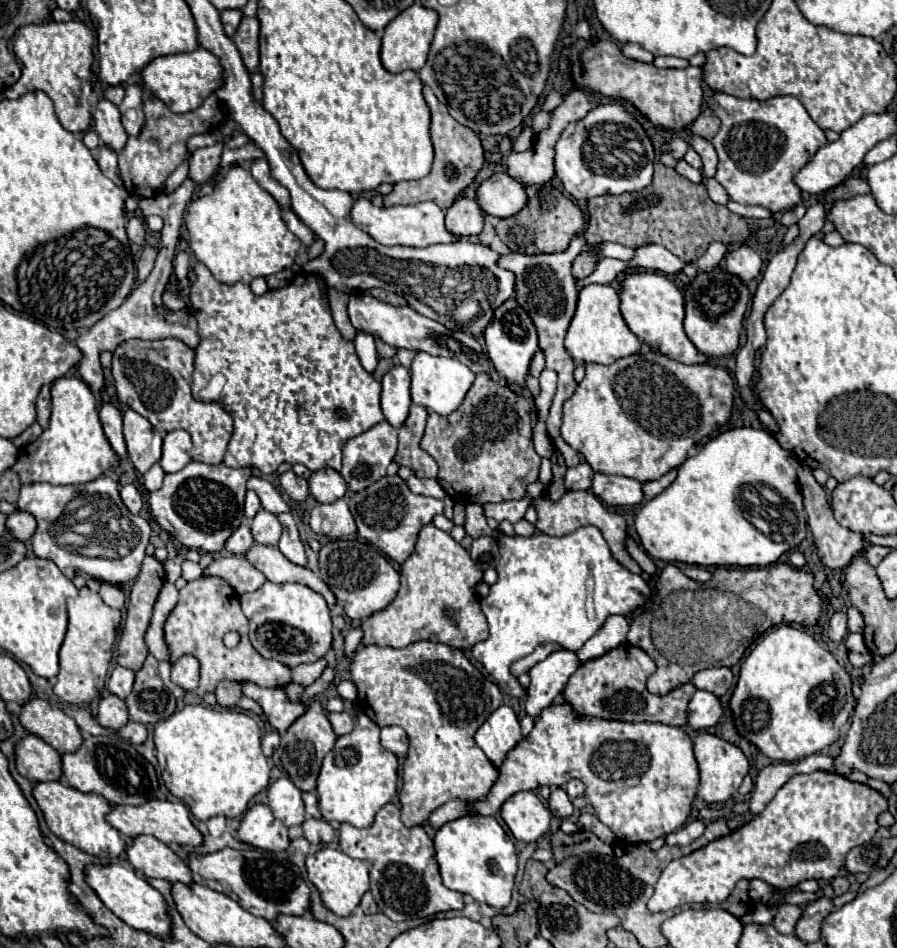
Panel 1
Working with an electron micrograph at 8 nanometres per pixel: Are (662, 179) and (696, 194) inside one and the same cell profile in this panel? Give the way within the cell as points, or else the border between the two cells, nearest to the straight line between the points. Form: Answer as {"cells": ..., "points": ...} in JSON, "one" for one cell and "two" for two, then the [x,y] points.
{"cells":"one","points":[[679,185]]}

